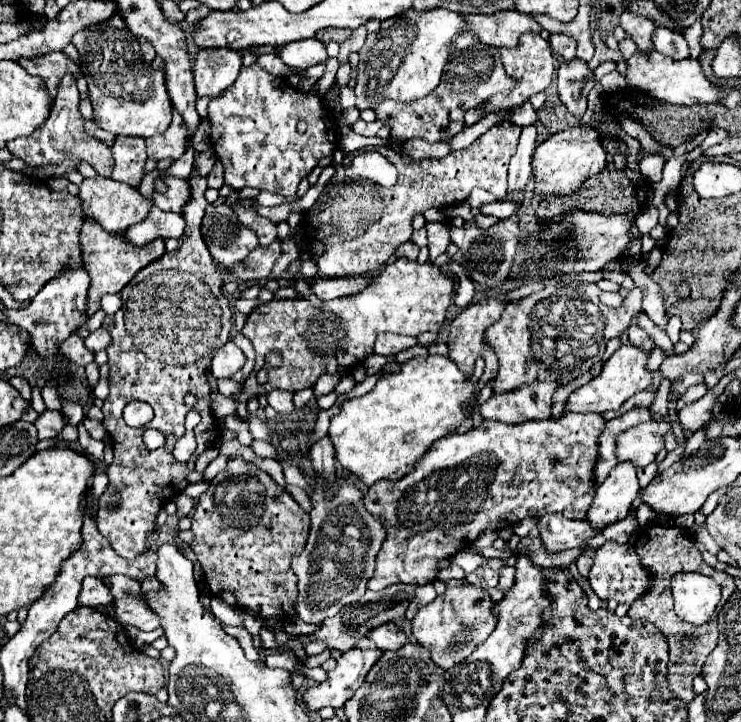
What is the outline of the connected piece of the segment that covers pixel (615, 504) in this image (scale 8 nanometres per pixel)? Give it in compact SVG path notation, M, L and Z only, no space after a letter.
M618 464L612 468L610 476L598 486L594 494L594 504L586 512L586 520L592 528L604 530L606 526L620 522L628 516L630 504L638 496L638 476L634 464Z

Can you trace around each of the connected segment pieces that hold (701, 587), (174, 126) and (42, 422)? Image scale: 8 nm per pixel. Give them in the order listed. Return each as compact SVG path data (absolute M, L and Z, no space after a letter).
M676 574L672 578L674 612L692 626L710 622L716 606L720 604L720 586L704 574Z
M174 110L170 128L158 136L146 140L148 158L162 160L162 158L180 158L186 152L186 128L182 116Z
M44 410L36 422L34 422L36 430L38 430L38 440L44 438L54 438L62 428L64 428L64 418L60 412L56 410Z

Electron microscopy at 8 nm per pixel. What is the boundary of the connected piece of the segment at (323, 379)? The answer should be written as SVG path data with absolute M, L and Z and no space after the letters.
M329 374L322 375L316 382L315 386L313 386L314 397L319 398L323 395L333 392L334 388L339 383L341 376L342 374L333 376Z

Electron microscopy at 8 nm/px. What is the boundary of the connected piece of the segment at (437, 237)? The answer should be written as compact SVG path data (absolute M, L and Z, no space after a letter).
M428 222L428 224L426 224L426 232L428 232L430 260L434 260L434 258L438 258L440 254L446 252L446 248L448 248L448 244L450 244L450 228L448 228L448 224Z

